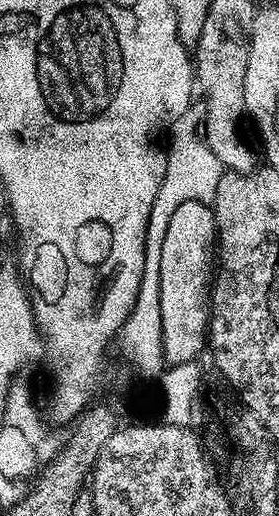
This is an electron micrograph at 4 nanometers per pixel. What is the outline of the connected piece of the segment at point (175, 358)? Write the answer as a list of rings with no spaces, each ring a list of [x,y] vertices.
[[[188,200],[168,220],[168,232],[160,248],[160,324],[162,356],[170,366],[193,363],[207,345],[217,237],[214,212],[207,203]]]

